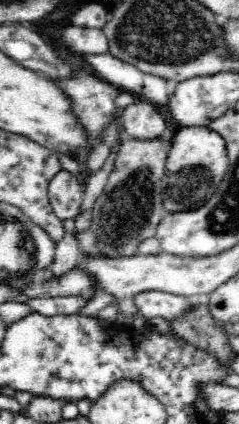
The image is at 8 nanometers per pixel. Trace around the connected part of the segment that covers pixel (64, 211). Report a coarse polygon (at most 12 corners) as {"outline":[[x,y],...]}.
{"outline":[[61,169],[48,199],[61,220],[79,213],[83,187]]}

